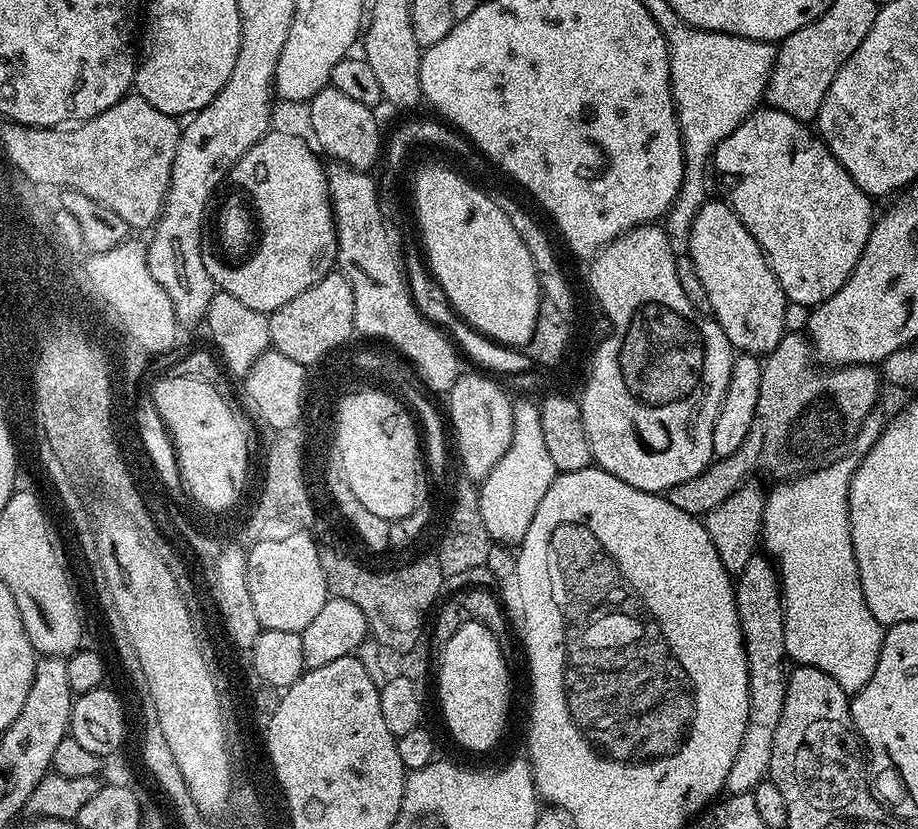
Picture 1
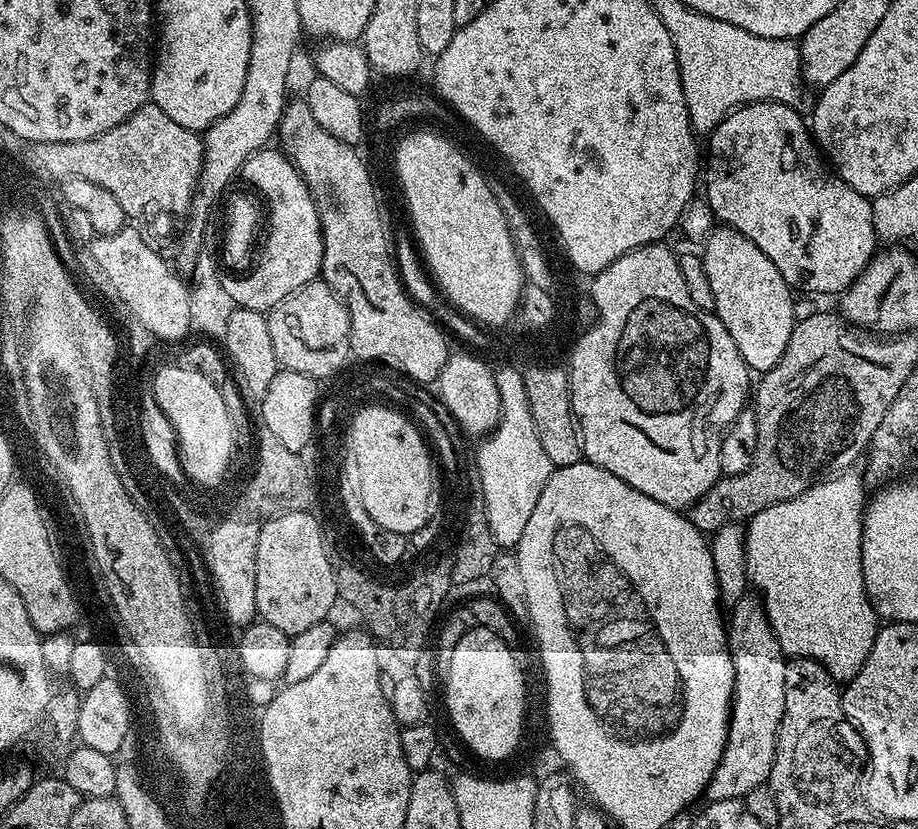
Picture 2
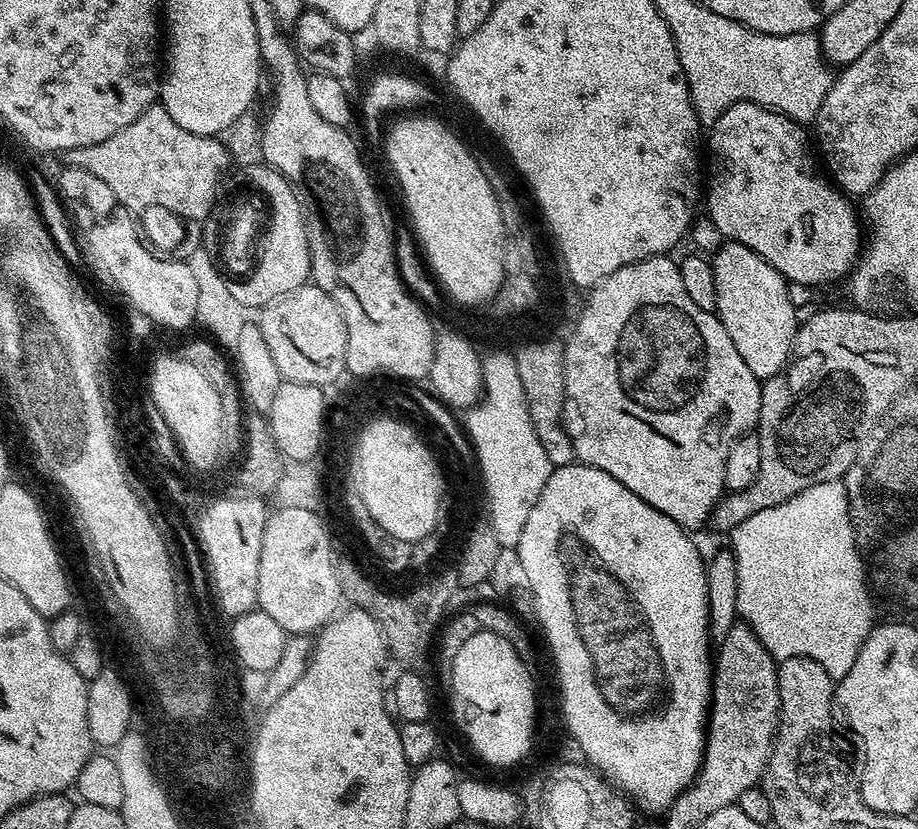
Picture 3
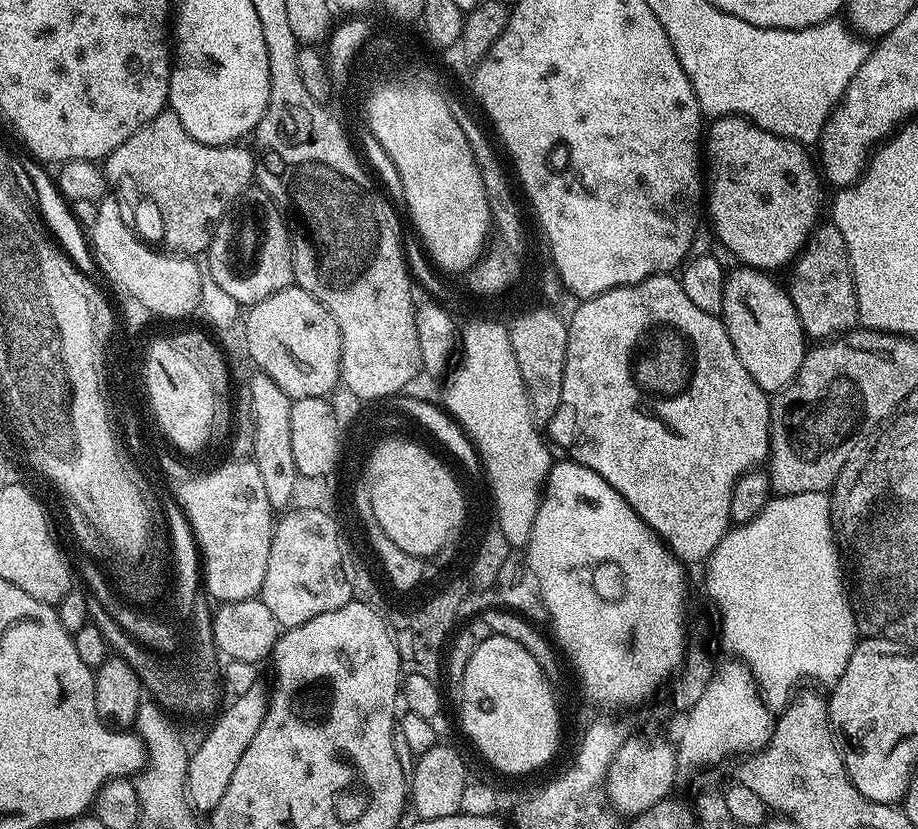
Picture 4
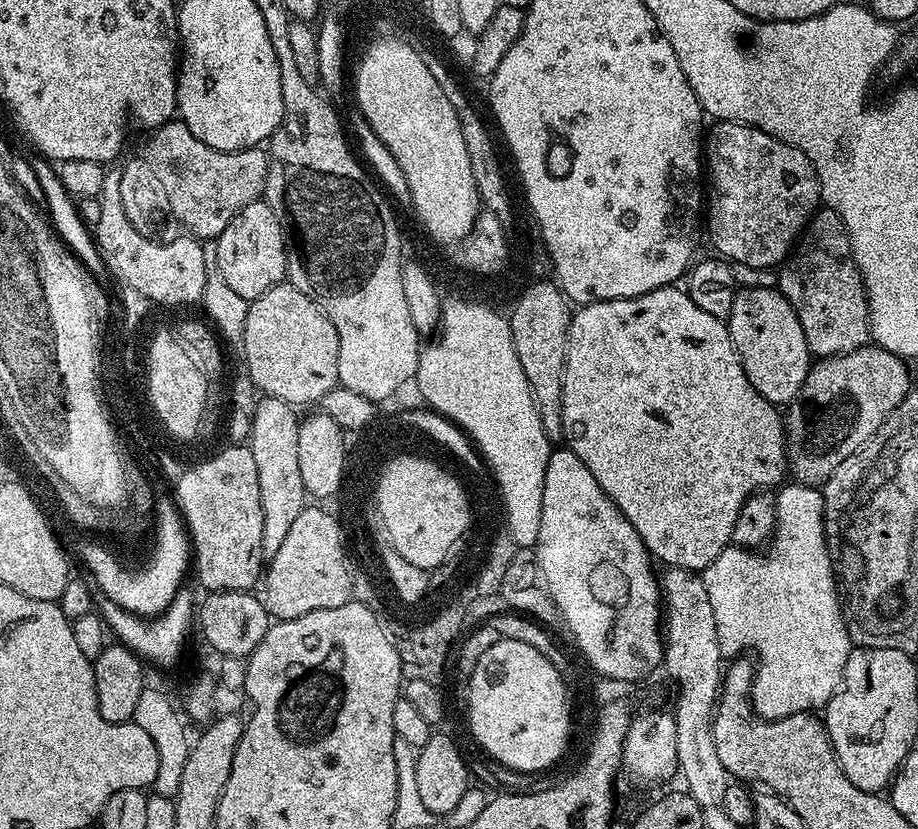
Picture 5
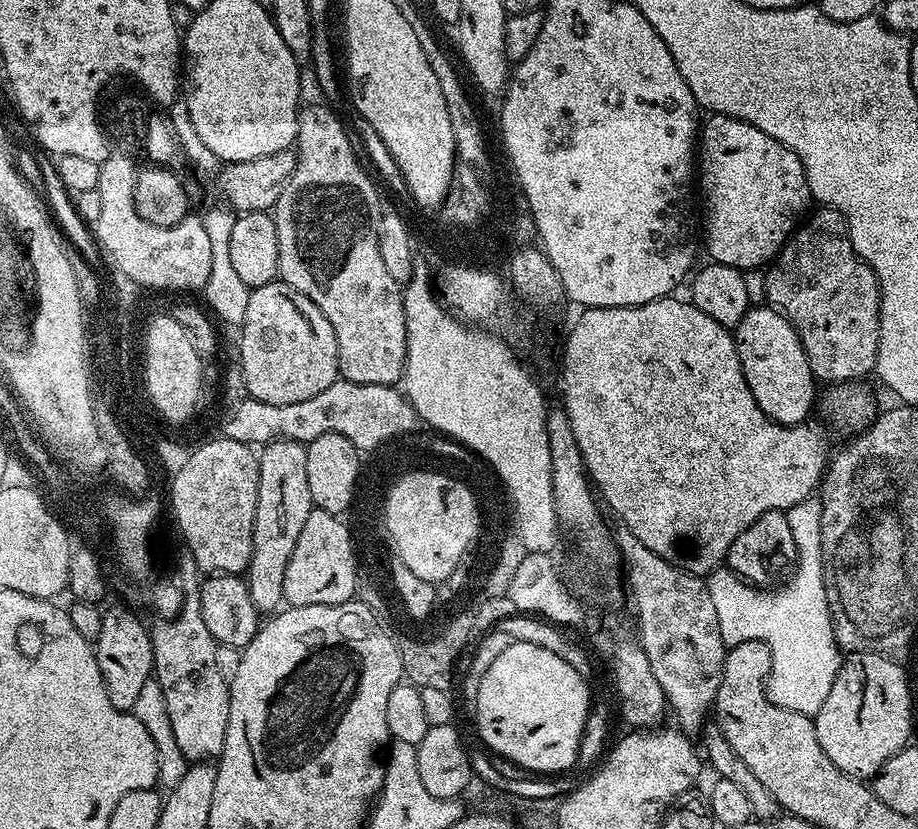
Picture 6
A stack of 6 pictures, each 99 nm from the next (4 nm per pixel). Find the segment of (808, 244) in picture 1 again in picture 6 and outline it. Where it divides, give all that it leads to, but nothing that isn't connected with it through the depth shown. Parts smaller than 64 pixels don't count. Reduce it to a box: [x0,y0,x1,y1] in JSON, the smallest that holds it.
[698,114,810,270]

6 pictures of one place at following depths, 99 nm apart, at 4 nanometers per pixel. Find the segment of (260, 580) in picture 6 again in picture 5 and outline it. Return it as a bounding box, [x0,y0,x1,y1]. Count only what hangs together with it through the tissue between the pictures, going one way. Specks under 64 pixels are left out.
[250,396,306,554]

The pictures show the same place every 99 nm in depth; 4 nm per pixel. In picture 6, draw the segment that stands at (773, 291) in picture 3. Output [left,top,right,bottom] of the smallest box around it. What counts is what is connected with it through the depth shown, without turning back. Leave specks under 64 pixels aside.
[734,306,818,424]

